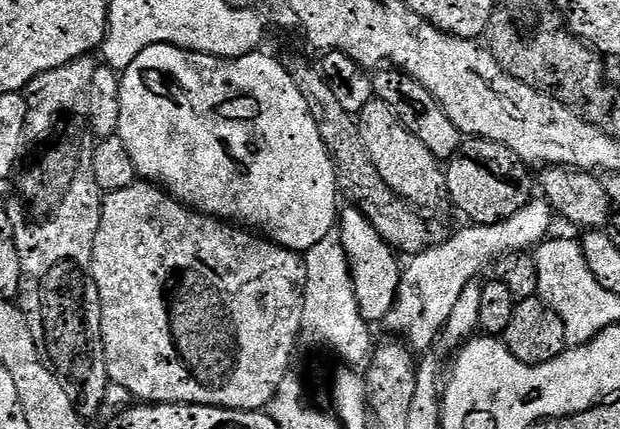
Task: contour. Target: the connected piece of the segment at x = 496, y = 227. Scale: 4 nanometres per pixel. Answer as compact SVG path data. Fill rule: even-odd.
M529 199L528 204L508 220L467 226L457 236L449 235L433 248L411 257L401 271L396 303L386 319L386 326L396 335L393 337L403 337L413 351L429 351L437 343L463 288L475 281L491 260L496 262L509 254L527 253L524 252L527 248L535 249L549 239L554 209L547 199L539 199Z

